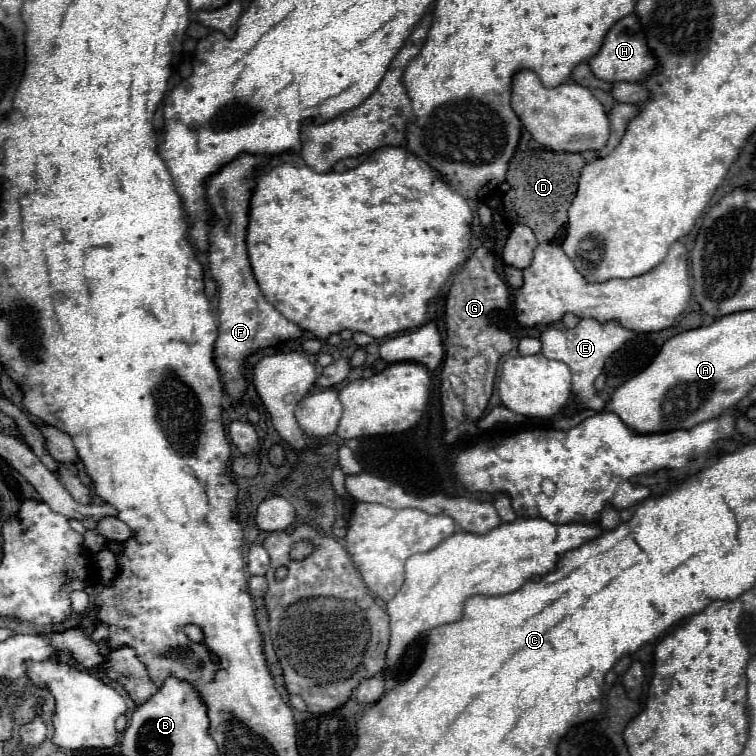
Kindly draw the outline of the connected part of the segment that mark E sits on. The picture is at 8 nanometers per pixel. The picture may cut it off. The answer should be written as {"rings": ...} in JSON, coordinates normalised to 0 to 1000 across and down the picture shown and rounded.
{"rings":[[[772,421],[765,426],[762,434],[743,434],[743,437],[733,431],[722,431],[722,437],[714,442],[714,452],[717,452],[714,468],[730,476],[749,479],[757,489],[757,519],[765,524],[765,537],[751,548],[759,548],[765,540],[799,540],[799,529],[791,526],[786,516],[786,503],[791,495],[796,495],[799,479],[807,474],[807,468],[812,468],[823,455],[836,450],[839,442],[841,442],[839,437],[825,434],[815,423],[791,426],[786,421]]]}

